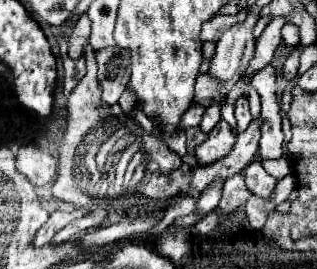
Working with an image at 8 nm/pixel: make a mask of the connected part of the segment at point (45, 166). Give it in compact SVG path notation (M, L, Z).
M20 147L16 155L16 169L34 185L48 185L56 175L56 159L52 153L38 147Z

